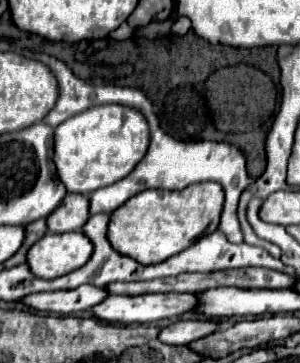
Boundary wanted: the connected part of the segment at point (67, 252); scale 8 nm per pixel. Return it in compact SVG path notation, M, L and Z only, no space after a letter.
M66 232L42 236L30 246L26 260L34 276L58 278L86 264L90 254L92 244L82 232Z

